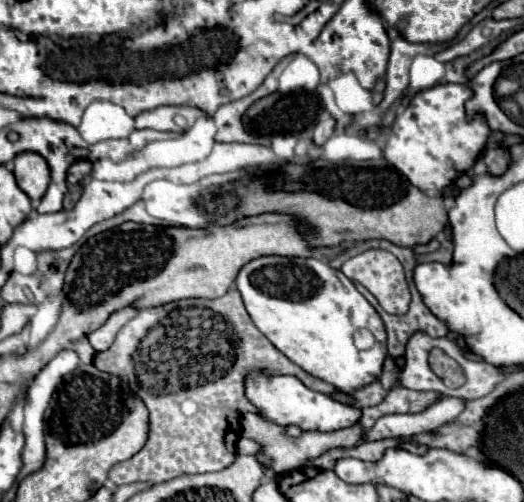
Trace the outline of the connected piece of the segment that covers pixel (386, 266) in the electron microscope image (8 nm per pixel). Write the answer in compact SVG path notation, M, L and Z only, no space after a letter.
M365 250L353 258L349 258L343 266L341 266L343 274L349 280L359 280L371 294L375 294L375 298L379 300L379 304L383 306L383 310L391 312L391 314L405 314L405 310L409 308L409 288L405 282L405 274L403 274L403 266L399 264L399 260L387 252L387 250Z

